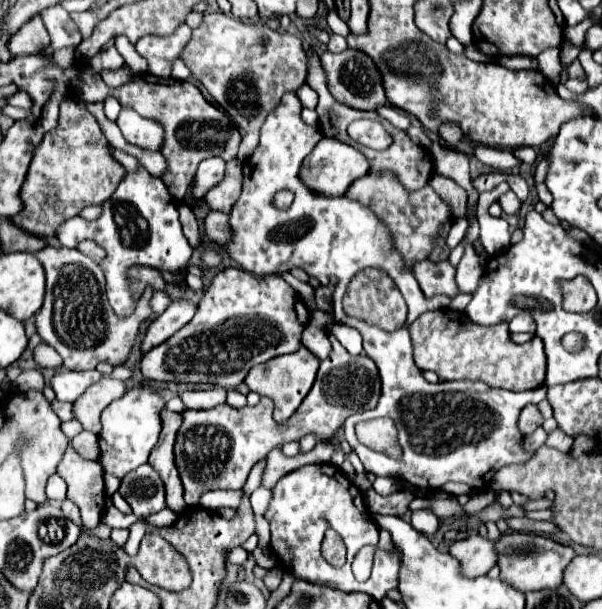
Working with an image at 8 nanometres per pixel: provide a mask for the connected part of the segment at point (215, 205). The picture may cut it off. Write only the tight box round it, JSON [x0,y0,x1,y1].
[203,159,241,213]

